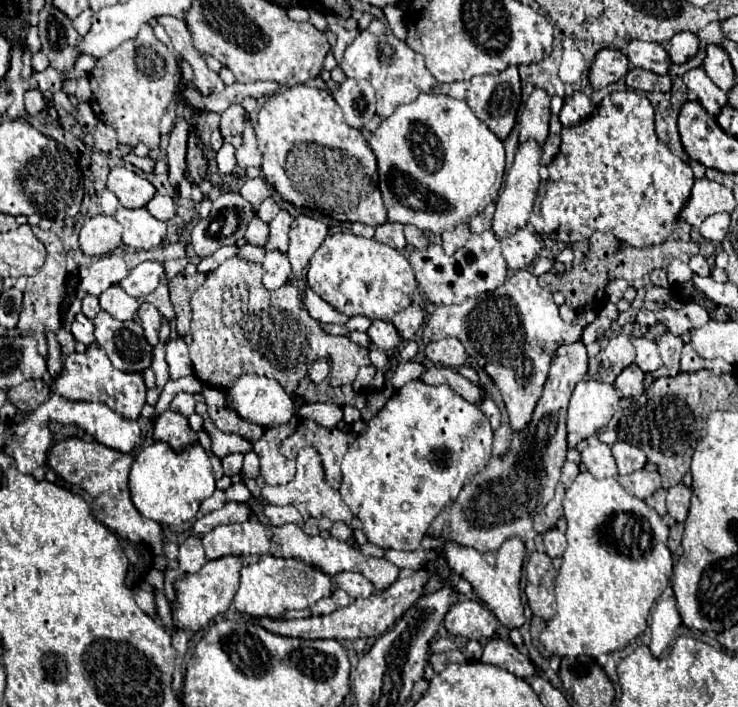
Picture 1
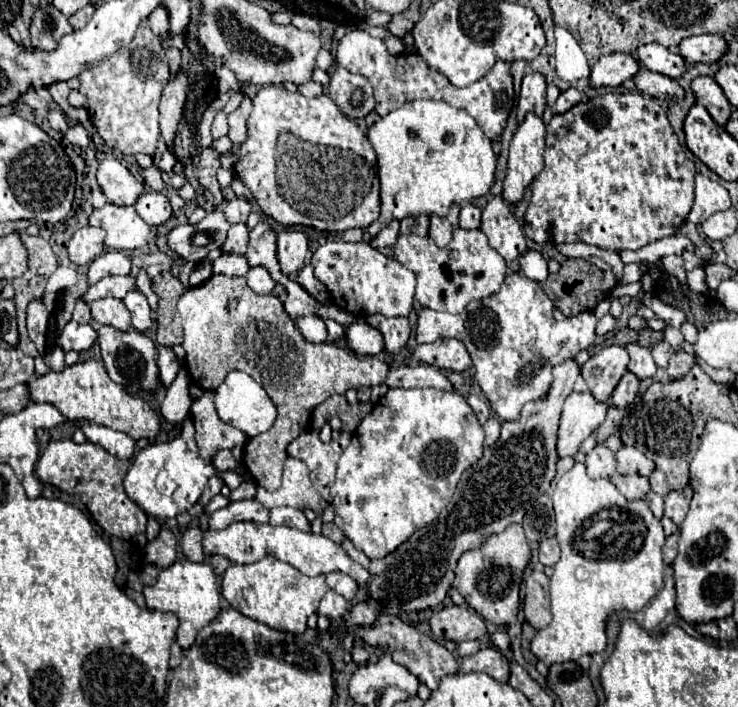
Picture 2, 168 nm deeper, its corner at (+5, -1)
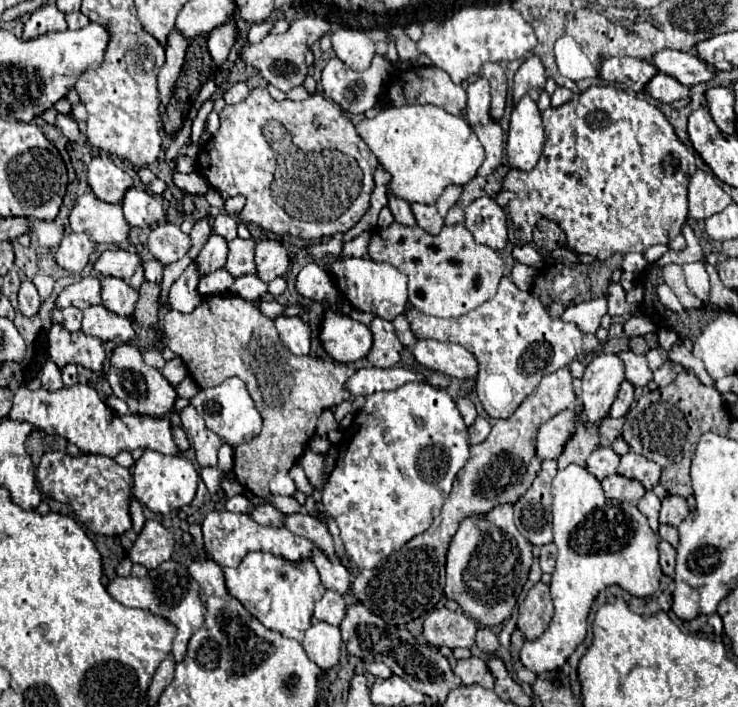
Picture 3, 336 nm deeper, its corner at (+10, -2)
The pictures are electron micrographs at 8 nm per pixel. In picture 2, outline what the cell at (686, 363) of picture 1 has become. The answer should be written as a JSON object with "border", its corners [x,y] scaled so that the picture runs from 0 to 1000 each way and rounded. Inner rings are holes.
{"border":[[[917,498],[917,501],[912,501],[909,509],[907,509],[904,529],[907,529],[907,535],[920,537],[923,532],[928,532],[928,529],[936,523],[939,515],[942,515],[942,506],[939,506],[939,504],[934,504],[931,498]]]}

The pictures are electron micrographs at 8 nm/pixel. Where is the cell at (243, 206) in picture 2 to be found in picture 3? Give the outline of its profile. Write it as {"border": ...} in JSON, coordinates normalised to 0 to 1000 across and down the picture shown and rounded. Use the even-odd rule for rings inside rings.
{"border":[[[301,298],[301,301],[290,310],[290,327],[293,327],[295,332],[306,335],[309,341],[320,335],[320,321],[322,321],[322,315],[320,315],[317,304],[309,304],[306,298]]]}

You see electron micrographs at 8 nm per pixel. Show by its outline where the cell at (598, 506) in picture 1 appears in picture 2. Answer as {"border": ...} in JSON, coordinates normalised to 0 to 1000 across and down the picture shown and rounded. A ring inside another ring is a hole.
{"border":[[[779,656],[768,670],[760,673],[760,679],[752,687],[749,696],[749,716],[752,716],[752,738],[755,738],[755,764],[760,772],[760,789],[757,795],[749,801],[749,815],[747,815],[747,866],[749,866],[749,877],[741,888],[730,891],[720,908],[720,922],[728,928],[728,934],[733,934],[738,942],[747,939],[760,939],[760,936],[774,936],[782,934],[793,925],[806,925],[806,922],[817,922],[820,911],[822,911],[822,900],[820,900],[820,874],[831,866],[831,863],[855,863],[863,866],[869,863],[890,837],[893,832],[898,832],[898,809],[901,809],[901,795],[896,789],[896,772],[901,769],[901,755],[898,747],[893,741],[893,736],[888,736],[885,724],[879,721],[874,707],[847,707],[847,702],[828,685],[828,679],[801,679],[793,668],[793,656]],[[806,741],[814,741],[820,750],[817,752],[806,752]]]}

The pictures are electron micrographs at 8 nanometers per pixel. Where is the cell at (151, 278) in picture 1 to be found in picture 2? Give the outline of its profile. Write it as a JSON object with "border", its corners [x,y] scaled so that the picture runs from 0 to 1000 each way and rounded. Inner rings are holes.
{"border":[[[175,388],[175,390],[145,390],[145,393],[134,396],[134,402],[121,405],[110,424],[121,430],[126,424],[145,421],[145,419],[150,419],[150,421],[167,421],[180,407],[186,407],[180,388]]]}

